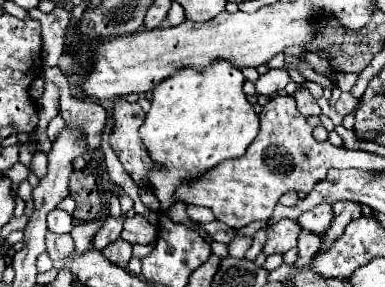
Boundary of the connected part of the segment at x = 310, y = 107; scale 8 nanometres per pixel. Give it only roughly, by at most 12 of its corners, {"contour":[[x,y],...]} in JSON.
{"contour":[[301,85],[295,91],[297,109],[309,115],[321,115],[321,107]]}

